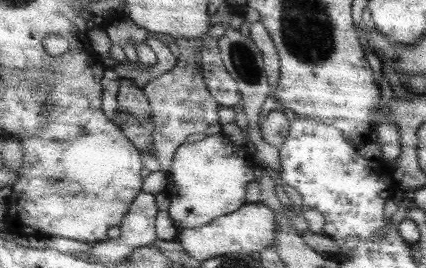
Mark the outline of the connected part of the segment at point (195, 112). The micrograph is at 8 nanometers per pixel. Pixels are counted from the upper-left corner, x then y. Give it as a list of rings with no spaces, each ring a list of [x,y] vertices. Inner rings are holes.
[[[179,38],[175,40],[181,56],[177,60],[177,66],[163,74],[159,82],[151,82],[151,86],[145,86],[145,94],[151,100],[151,110],[153,110],[153,144],[155,144],[155,156],[161,164],[161,172],[167,172],[175,164],[175,154],[177,150],[187,144],[185,140],[193,134],[207,134],[207,136],[219,136],[223,132],[223,124],[219,118],[219,102],[209,94],[203,72],[201,72],[201,52],[205,38],[199,40],[185,40]]]

